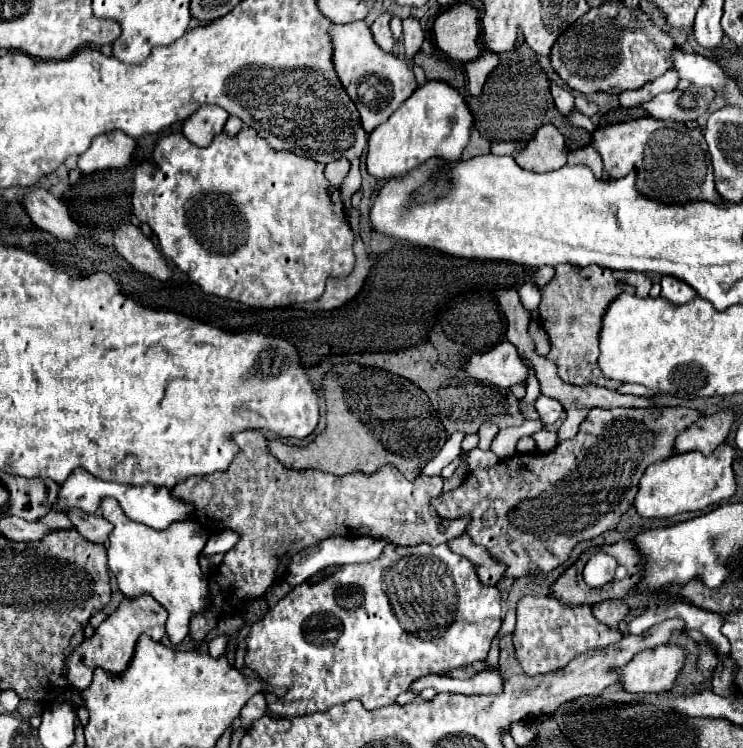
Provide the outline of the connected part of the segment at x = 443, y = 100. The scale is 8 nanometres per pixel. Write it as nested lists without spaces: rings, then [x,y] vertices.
[[[429,80],[419,86],[399,108],[391,114],[391,120],[383,122],[369,136],[367,170],[375,178],[391,178],[413,170],[433,156],[441,156],[447,162],[457,162],[469,142],[473,116],[465,98],[443,84],[441,80]]]

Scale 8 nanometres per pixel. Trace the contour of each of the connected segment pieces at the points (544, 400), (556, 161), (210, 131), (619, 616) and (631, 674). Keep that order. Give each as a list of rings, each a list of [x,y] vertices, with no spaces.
[[[541,394],[541,396],[537,398],[537,402],[535,402],[535,410],[539,412],[539,416],[541,416],[541,420],[543,420],[545,426],[557,422],[557,420],[563,416],[563,412],[565,412],[565,408],[563,408],[557,400],[547,398],[547,396],[543,396],[543,394]]]
[[[543,126],[533,140],[527,142],[525,154],[517,158],[517,164],[527,170],[557,170],[565,164],[567,150],[565,140],[559,130],[551,126]]]
[[[201,106],[193,116],[189,116],[183,124],[183,134],[195,146],[207,146],[215,136],[219,136],[225,128],[229,114],[219,106]]]
[[[609,600],[609,602],[599,602],[597,606],[593,606],[593,616],[597,620],[601,620],[603,624],[611,626],[611,628],[619,628],[625,618],[627,618],[629,610],[621,600]]]
[[[657,646],[655,650],[645,650],[639,652],[619,674],[621,674],[621,684],[627,692],[663,692],[669,690],[677,678],[677,672],[681,670],[685,660],[685,652],[679,646]]]

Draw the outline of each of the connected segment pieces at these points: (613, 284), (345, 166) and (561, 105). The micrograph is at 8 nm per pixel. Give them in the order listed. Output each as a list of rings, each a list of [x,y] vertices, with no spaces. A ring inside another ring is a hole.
[[[559,264],[555,268],[553,280],[541,288],[541,306],[539,306],[539,322],[543,330],[549,336],[551,352],[549,360],[557,366],[557,374],[563,382],[575,384],[575,386],[603,386],[609,390],[617,390],[621,382],[607,378],[599,366],[599,328],[601,328],[601,316],[609,302],[619,296],[621,292],[633,292],[629,284],[617,282],[611,276],[611,270],[599,268],[599,266],[571,266],[571,264]]]
[[[337,160],[337,162],[331,162],[325,166],[325,178],[329,180],[331,186],[341,186],[341,182],[345,180],[345,176],[349,174],[349,160]]]
[[[551,82],[551,94],[553,94],[555,106],[559,108],[561,114],[567,114],[573,108],[573,94],[563,90],[563,88],[559,88],[555,82]]]

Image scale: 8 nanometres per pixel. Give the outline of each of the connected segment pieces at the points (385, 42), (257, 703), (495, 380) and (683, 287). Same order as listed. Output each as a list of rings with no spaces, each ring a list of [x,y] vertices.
[[[381,14],[373,24],[371,24],[371,34],[373,34],[373,40],[375,44],[379,44],[379,48],[383,48],[383,52],[391,52],[393,50],[393,36],[391,36],[391,30],[389,30],[389,20],[391,16],[389,14]]]
[[[258,693],[254,695],[247,704],[241,709],[240,716],[242,721],[242,728],[248,730],[251,724],[263,717],[267,712],[267,703],[264,695]]]
[[[507,340],[487,352],[471,354],[463,370],[475,380],[485,380],[501,388],[511,388],[527,380],[527,368],[521,364],[517,348]]]
[[[675,276],[661,278],[661,298],[665,298],[667,302],[671,302],[675,306],[683,306],[683,304],[689,304],[695,296],[697,296],[697,292],[687,282],[683,282]]]

